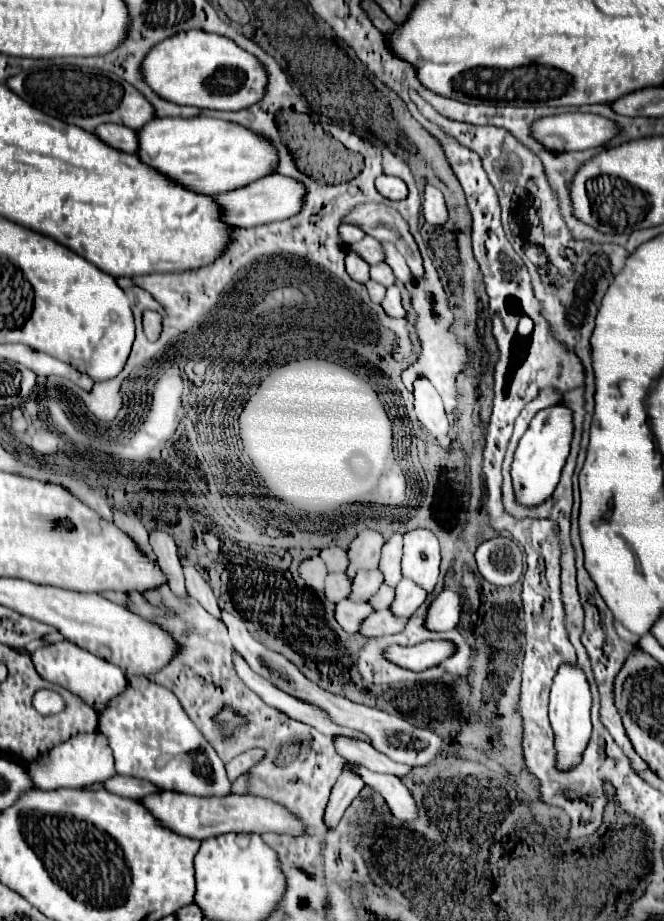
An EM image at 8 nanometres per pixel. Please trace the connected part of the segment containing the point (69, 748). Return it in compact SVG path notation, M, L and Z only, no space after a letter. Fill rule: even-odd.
M102 732L74 736L64 744L58 744L48 752L44 766L30 766L28 772L40 790L56 790L56 788L86 788L92 784L104 784L104 780L116 776L114 756L108 746L108 738Z

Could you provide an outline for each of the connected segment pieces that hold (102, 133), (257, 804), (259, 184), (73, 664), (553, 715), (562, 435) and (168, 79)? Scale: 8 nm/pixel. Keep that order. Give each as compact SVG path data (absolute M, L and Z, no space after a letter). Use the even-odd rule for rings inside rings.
M100 124L94 134L98 134L100 140L104 140L108 146L122 152L134 154L138 150L138 132L132 128L124 128L120 124Z
M158 792L152 796L142 798L142 804L170 830L206 840L228 832L246 832L246 834L288 834L288 836L304 836L306 828L304 822L288 812L282 804L276 804L274 800L252 796L252 794L228 794L228 796L190 796L180 792Z
M272 174L272 176L256 180L254 184L248 184L244 188L238 188L238 190L232 190L226 194L218 194L214 198L222 206L222 210L224 210L222 218L228 224L232 224L236 228L252 228L252 226L288 220L288 218L296 216L296 212L300 212L300 208L304 208L304 196L306 196L304 182L292 180L290 176Z
M66 640L56 642L56 644L48 644L48 646L40 646L30 656L32 656L32 664L34 664L36 672L44 680L64 686L72 694L80 696L88 706L96 708L96 712L102 712L106 708L106 702L116 698L120 692L124 692L124 688L128 684L118 666L114 666L114 664L78 648L76 644L66 642Z
M560 664L552 692L550 692L550 724L556 734L556 750L558 750L558 768L568 770L580 762L580 754L584 752L592 724L590 724L590 708L592 708L592 694L590 694L590 684L578 664Z
M564 402L548 406L532 418L530 428L520 438L520 444L514 454L514 464L512 464L514 492L522 504L526 504L526 506L540 504L554 492L554 488L560 480L560 470L564 468L564 462L570 452L572 436L574 436L572 410Z
M200 30L178 32L156 44L144 60L144 78L162 98L210 108L210 110L242 110L262 100L268 88L268 70L260 66L256 56L242 50L234 40Z

